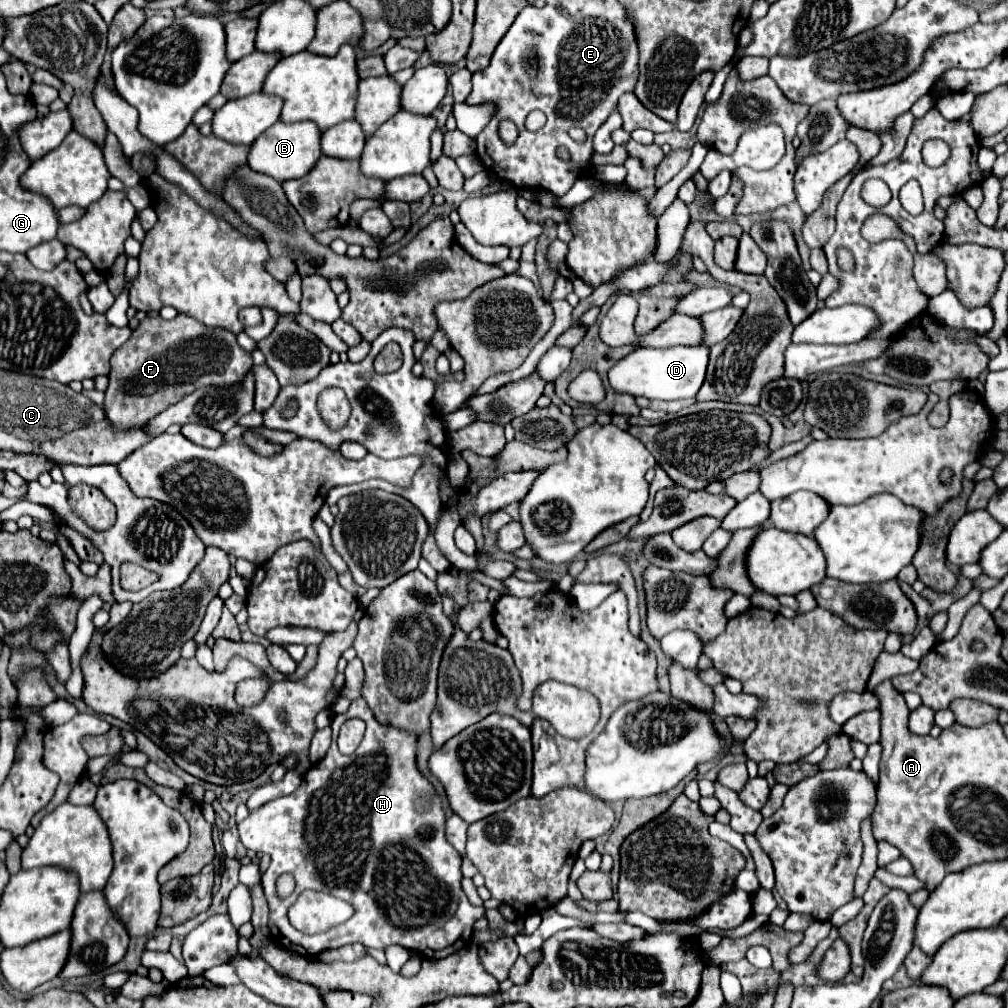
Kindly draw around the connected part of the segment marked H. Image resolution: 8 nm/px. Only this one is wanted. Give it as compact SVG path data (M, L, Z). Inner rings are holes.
M362 697L354 699L346 713L334 715L332 745L326 753L326 759L318 761L302 777L302 785L292 795L278 797L262 805L260 809L252 811L242 823L238 823L242 845L270 855L270 865L262 875L262 887L270 907L270 925L274 939L278 939L278 943L282 943L282 939L292 943L294 947L288 947L288 951L302 957L312 957L326 949L336 949L348 943L362 943L376 949L402 945L424 957L436 959L442 957L448 947L452 947L464 935L464 931L468 931L470 939L474 923L484 915L484 907L474 907L462 891L462 855L458 855L458 851L454 851L454 847L450 847L450 843L446 841L446 815L442 809L442 801L434 785L420 773L416 765L416 747L418 737L414 733L378 723L368 703ZM350 717L360 717L366 721L366 735L358 747L358 753L342 755L336 749L336 735L340 725ZM284 873L294 877L296 889L288 897L278 897L276 879ZM306 889L318 889L344 899L352 903L356 913L350 917L350 921L340 923L334 931L330 929L322 935L312 937L304 935L290 925L288 907Z

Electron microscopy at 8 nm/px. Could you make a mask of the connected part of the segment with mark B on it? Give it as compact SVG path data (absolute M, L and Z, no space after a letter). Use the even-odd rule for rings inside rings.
M278 121L274 127L266 129L264 135L260 135L254 141L250 157L248 157L248 165L250 165L250 169L254 169L258 173L266 173L266 175L278 179L280 183L288 181L288 179L300 179L322 157L320 137L322 137L322 131L318 131L316 123L310 123L310 121L282 123L282 121Z

